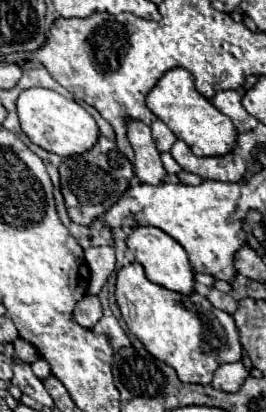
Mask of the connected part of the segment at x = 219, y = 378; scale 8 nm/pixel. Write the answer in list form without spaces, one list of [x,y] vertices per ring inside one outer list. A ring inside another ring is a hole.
[[[238,361],[238,363],[224,363],[216,369],[214,373],[214,379],[212,379],[212,387],[214,389],[220,389],[220,391],[226,391],[226,393],[236,393],[244,379],[248,377],[250,373],[244,369],[244,365]]]

